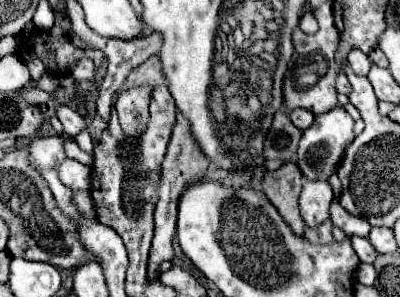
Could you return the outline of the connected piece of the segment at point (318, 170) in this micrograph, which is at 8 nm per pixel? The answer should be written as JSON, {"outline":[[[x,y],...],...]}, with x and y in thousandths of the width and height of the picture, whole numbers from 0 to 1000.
{"outline":[[[838,360],[838,374],[818,374],[813,387],[793,387],[783,421],[758,441],[758,461],[748,475],[743,502],[743,562],[753,569],[758,596],[778,609],[818,609],[838,576],[843,556],[853,549],[863,502],[883,481],[888,448],[883,448],[883,401],[858,360]]]}

